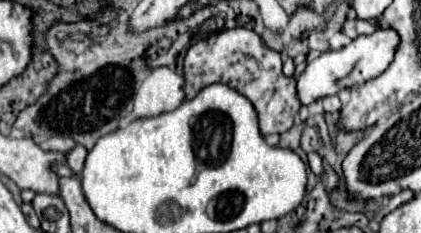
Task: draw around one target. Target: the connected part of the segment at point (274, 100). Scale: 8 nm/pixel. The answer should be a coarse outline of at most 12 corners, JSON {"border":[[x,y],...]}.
{"border":[[250,29],[200,39],[184,57],[186,99],[226,83],[262,135],[298,117],[296,79]]}

